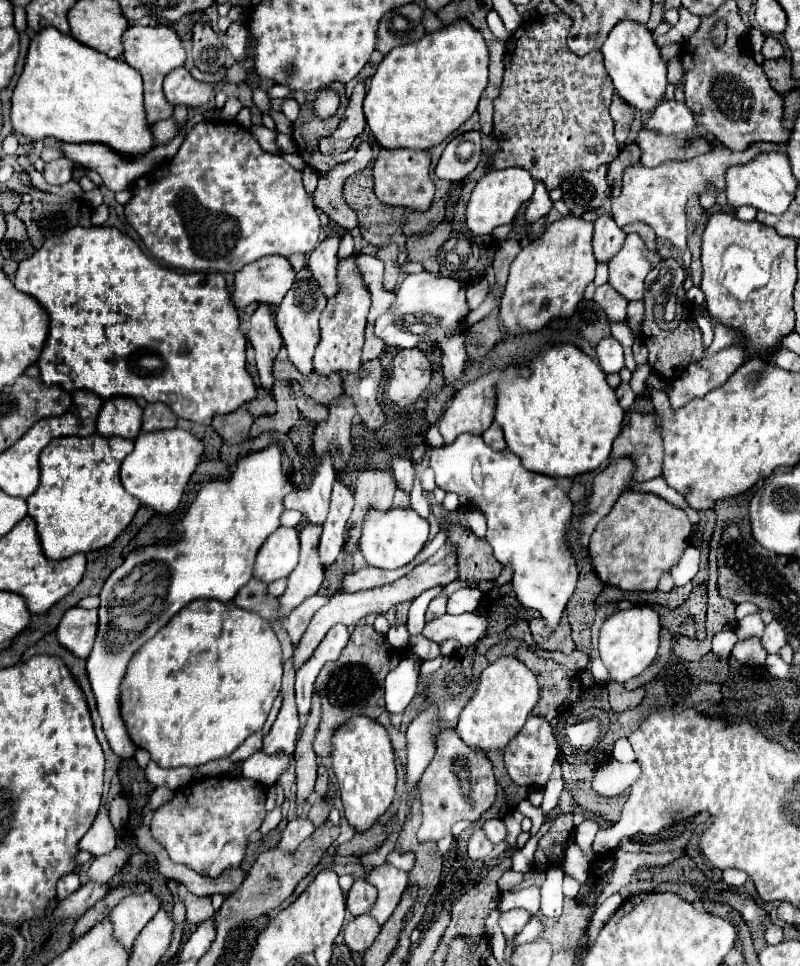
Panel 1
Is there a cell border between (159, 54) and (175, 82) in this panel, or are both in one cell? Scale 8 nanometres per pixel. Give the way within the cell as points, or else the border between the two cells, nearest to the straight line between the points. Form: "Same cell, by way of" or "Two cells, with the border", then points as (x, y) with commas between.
Two cells, with the border (175, 108), (164, 97), (163, 82), (170, 71), (184, 66)

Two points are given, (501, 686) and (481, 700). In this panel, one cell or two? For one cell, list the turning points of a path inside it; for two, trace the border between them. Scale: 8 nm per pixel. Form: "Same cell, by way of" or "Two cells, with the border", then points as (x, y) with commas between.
Same cell, by way of (492, 692)

